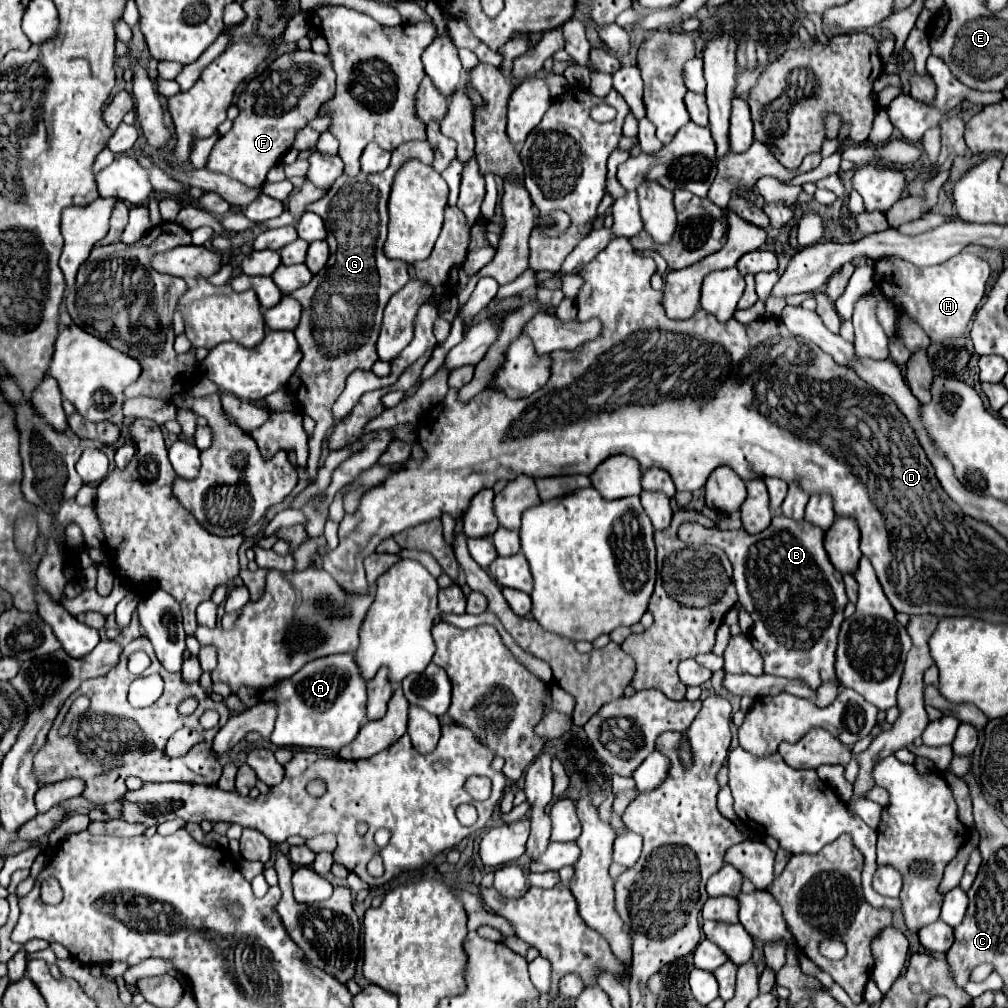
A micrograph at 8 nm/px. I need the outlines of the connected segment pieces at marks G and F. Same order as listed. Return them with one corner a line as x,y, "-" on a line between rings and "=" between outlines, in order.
411,140
411,142
401,144
397,150
393,150
391,164
385,172
369,174
369,176
365,176
365,180
353,180
353,182
349,182
349,178
343,174
323,198
309,204
309,208
307,208
323,218
327,232
329,232
327,242
331,248
331,258
329,258
327,266
319,274
315,274
307,286
303,286
291,294
291,296
295,296
295,300
299,300
303,304
303,316
301,316
299,326
295,328
295,338
301,346
303,360
301,360
299,368
295,370
295,376
291,378
291,392
295,394
297,402
301,404
301,410
317,422
313,436
309,438
307,472
309,472
311,480
317,478
317,462
319,462
319,454
321,454
321,444
333,426
331,406
343,392
345,380
353,370
357,370
357,368
371,370
371,366
379,360
379,356
375,352
375,340
379,336
379,324
383,318
383,310
385,310
389,298
409,282
407,264
401,260
391,260
383,254
383,244
387,238
387,220
379,218
379,216
387,216
387,198
389,198
389,190
391,190
395,172
409,158
419,158
425,164
433,164
431,144
427,140
=
313,50
277,56
259,76
247,82
239,94
239,116
233,120
231,132
223,134
209,156
209,170
235,178
251,188
263,186
269,168
279,164
281,156
293,146
295,136
319,112
321,104
335,94
335,72
327,54

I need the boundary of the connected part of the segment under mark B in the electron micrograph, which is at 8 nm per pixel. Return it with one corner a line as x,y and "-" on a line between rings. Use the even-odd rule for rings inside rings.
775,512
773,522
761,534
747,534
743,528
739,530
711,530
697,522
683,522
679,526
679,540
685,544
709,544
721,548
733,568
735,568
735,586
739,594
739,602
753,618
753,628
749,640
753,648
763,656
763,670
773,676
797,678
807,686
817,690
823,682
839,684
835,676
835,650
837,650
837,634
843,622
843,610
849,602
845,596
845,586
841,572
829,562
827,552
823,548
823,530
807,524
805,520
795,522
781,512

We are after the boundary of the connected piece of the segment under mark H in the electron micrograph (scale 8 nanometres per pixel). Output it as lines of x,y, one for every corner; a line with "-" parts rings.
961,252
943,264
917,268
903,258
889,256
875,264
875,284
881,292
901,310
911,314
931,340
949,344
953,338
963,336
977,304
985,294
989,278
989,264
969,252

